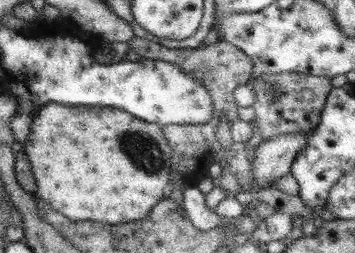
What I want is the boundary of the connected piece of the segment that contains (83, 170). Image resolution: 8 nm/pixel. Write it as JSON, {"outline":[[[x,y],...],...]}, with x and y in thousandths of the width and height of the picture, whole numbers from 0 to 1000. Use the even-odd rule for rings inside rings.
{"outline":[[[121,415],[87,478],[82,542],[62,581],[104,715],[101,779],[200,874],[270,874],[313,889],[414,858],[442,794],[462,787],[476,719],[479,585],[448,490],[397,478],[338,431]]]}

